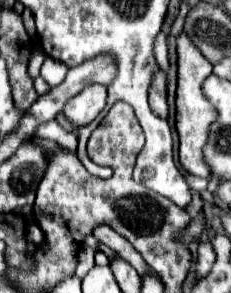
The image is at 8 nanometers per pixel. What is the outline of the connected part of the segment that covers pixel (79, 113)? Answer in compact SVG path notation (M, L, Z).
M90 84L80 94L70 98L62 110L74 130L90 124L106 106L106 86Z

